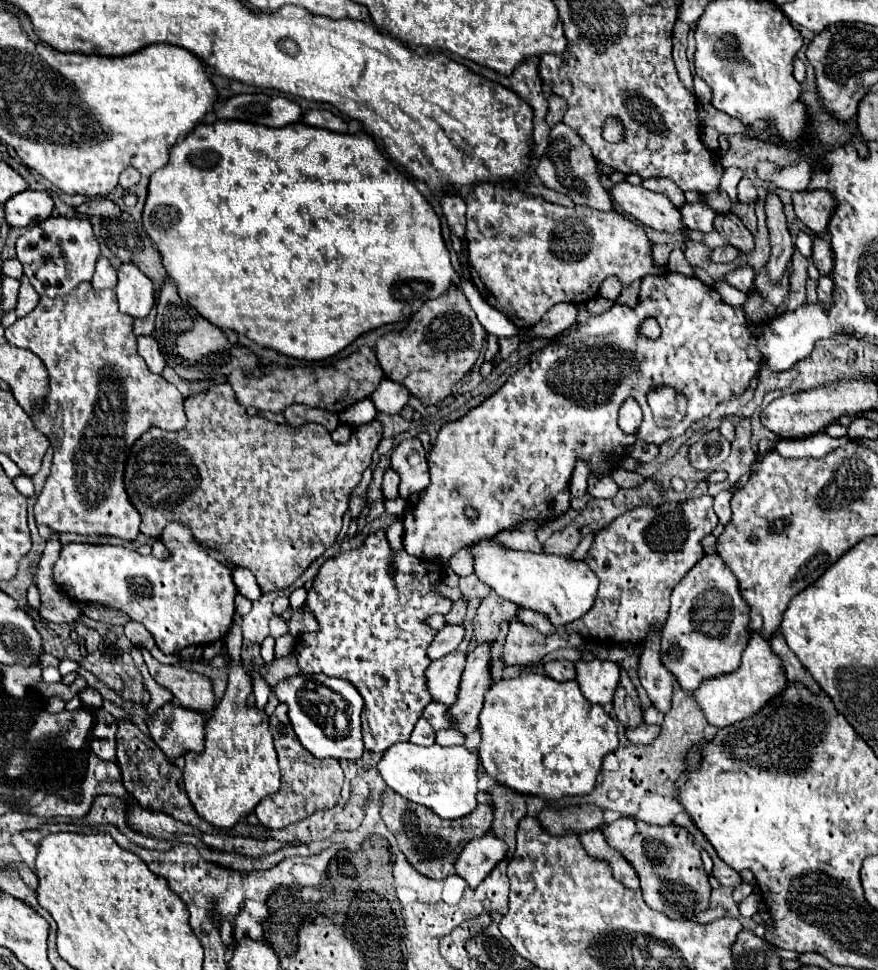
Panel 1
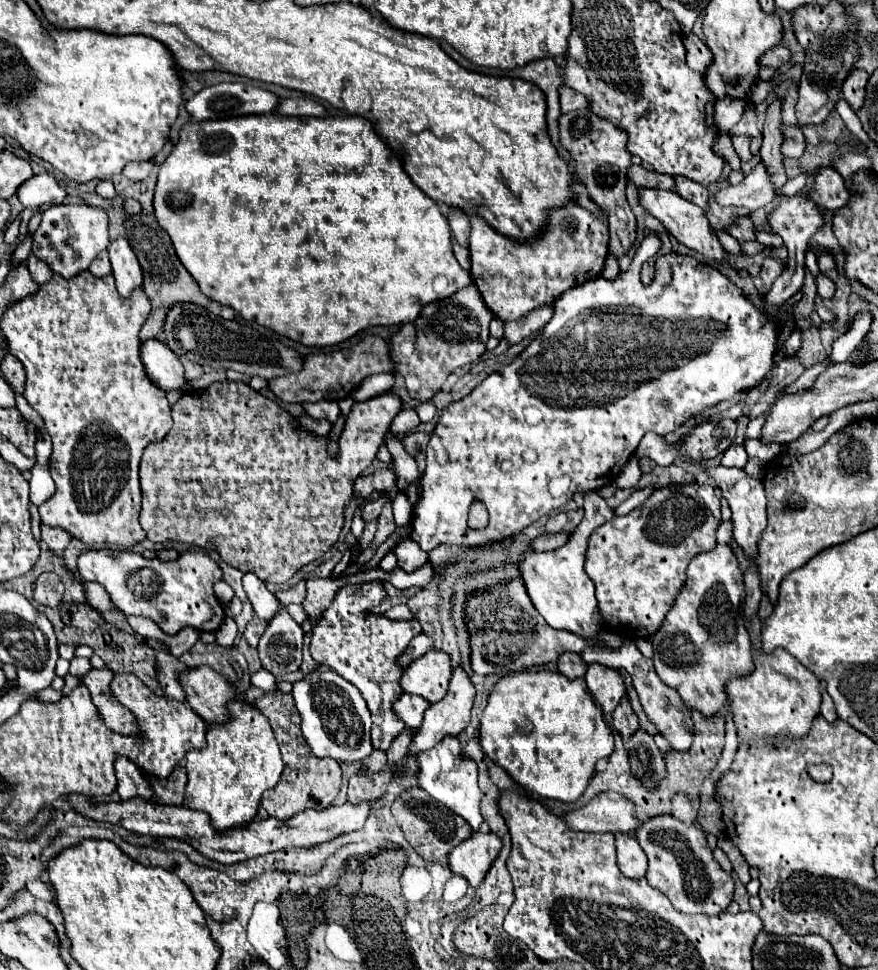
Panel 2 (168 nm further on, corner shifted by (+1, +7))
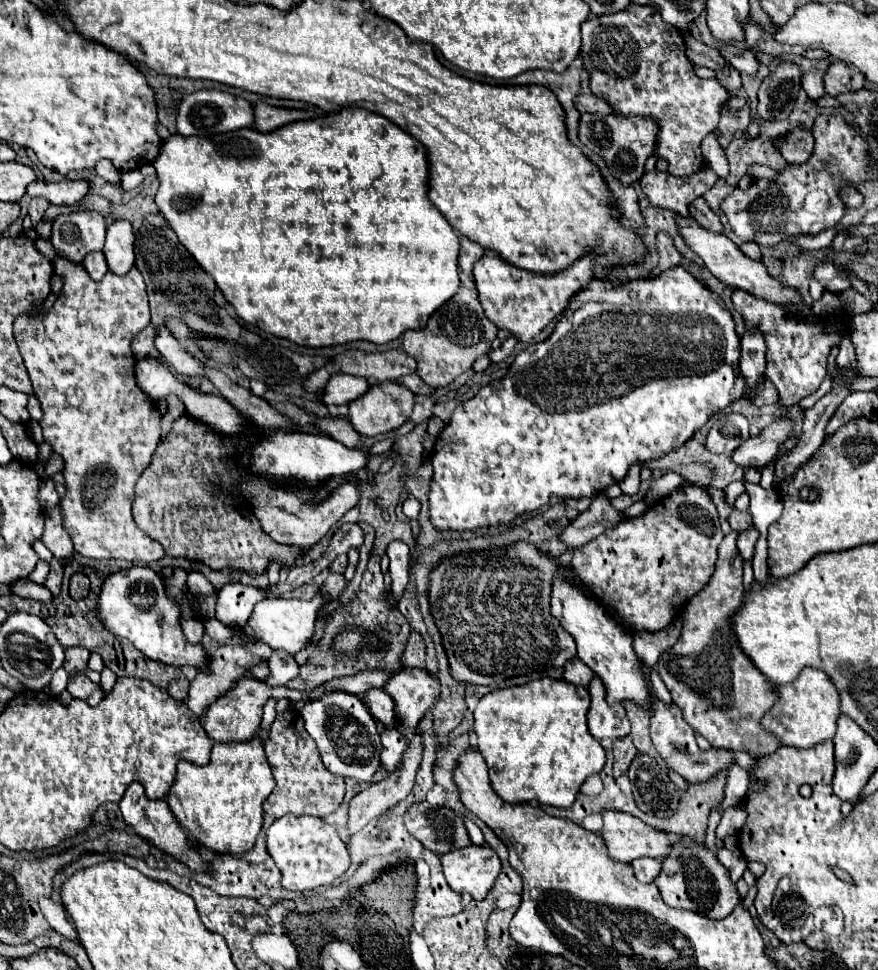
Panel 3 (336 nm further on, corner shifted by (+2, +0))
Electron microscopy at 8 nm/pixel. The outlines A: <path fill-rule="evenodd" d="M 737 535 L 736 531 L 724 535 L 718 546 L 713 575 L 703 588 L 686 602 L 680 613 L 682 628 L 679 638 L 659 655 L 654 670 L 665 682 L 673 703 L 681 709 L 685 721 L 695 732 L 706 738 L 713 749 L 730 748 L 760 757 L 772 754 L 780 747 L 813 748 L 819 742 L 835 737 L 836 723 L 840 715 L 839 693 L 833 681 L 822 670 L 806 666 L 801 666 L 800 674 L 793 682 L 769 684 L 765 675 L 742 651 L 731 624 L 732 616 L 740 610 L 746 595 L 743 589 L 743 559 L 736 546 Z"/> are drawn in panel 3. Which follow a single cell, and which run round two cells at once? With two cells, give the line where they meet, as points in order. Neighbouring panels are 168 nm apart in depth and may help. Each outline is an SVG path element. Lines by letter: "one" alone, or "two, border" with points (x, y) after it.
A: two, border (772, 685), (775, 700), (772, 706), (759, 719), (759, 724), (779, 742), (780, 746)

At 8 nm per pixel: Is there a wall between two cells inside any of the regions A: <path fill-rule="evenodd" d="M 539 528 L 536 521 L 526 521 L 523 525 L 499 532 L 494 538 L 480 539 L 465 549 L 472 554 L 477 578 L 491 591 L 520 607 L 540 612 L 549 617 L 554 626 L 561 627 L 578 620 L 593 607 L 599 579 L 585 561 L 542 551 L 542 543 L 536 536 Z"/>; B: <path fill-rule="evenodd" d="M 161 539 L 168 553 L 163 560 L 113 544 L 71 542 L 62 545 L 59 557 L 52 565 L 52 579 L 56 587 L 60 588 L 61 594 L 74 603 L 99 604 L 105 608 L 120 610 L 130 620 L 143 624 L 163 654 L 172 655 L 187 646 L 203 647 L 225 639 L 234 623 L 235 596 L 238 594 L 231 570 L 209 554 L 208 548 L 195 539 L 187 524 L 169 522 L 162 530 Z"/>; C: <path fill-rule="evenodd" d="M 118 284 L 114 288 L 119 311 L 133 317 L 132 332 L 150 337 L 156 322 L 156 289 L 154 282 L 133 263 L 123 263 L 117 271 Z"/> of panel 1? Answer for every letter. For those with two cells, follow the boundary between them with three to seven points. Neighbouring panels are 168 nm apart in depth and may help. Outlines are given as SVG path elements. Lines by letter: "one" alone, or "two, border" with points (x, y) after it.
A: two, border (494, 537), (510, 549), (541, 551)
B: one
C: two, border (154, 305), (147, 316), (134, 319)

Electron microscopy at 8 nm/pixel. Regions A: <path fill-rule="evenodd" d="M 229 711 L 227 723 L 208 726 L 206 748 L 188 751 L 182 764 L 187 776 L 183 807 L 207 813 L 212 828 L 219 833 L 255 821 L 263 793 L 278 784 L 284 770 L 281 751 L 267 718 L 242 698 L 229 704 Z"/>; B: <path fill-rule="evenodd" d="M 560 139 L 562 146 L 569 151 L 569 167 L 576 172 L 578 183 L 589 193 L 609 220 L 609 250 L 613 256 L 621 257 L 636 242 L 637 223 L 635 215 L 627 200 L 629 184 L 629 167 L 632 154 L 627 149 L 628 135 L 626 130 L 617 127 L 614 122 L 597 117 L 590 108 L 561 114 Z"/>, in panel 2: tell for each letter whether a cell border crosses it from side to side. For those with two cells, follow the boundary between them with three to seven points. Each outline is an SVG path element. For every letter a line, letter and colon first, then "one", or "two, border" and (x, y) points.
A: one
B: one

